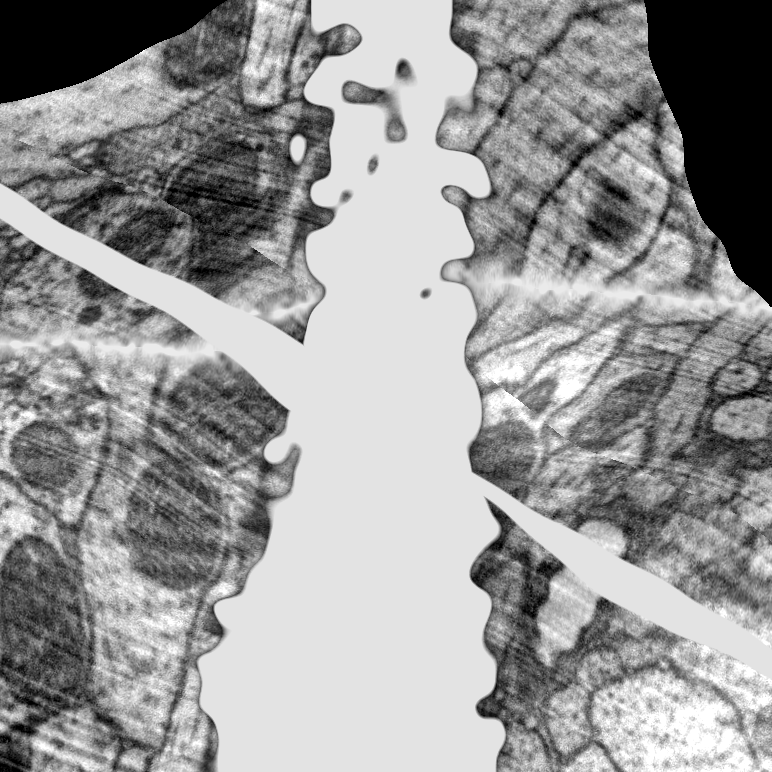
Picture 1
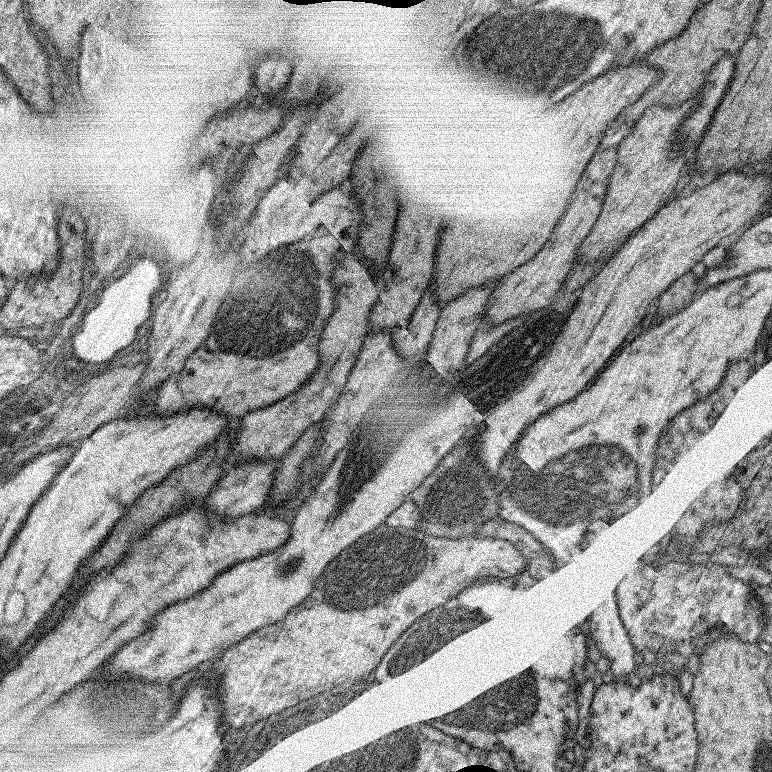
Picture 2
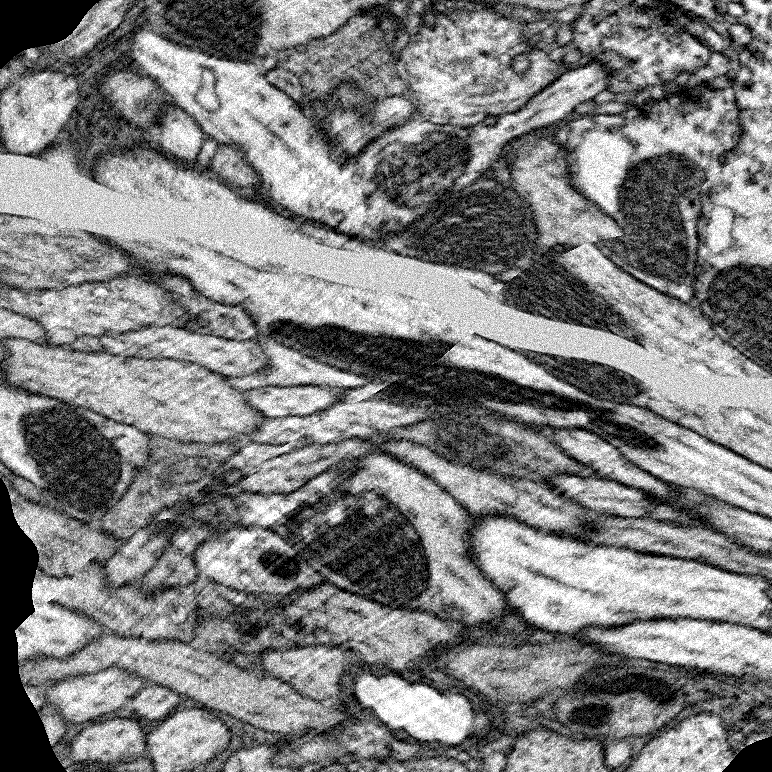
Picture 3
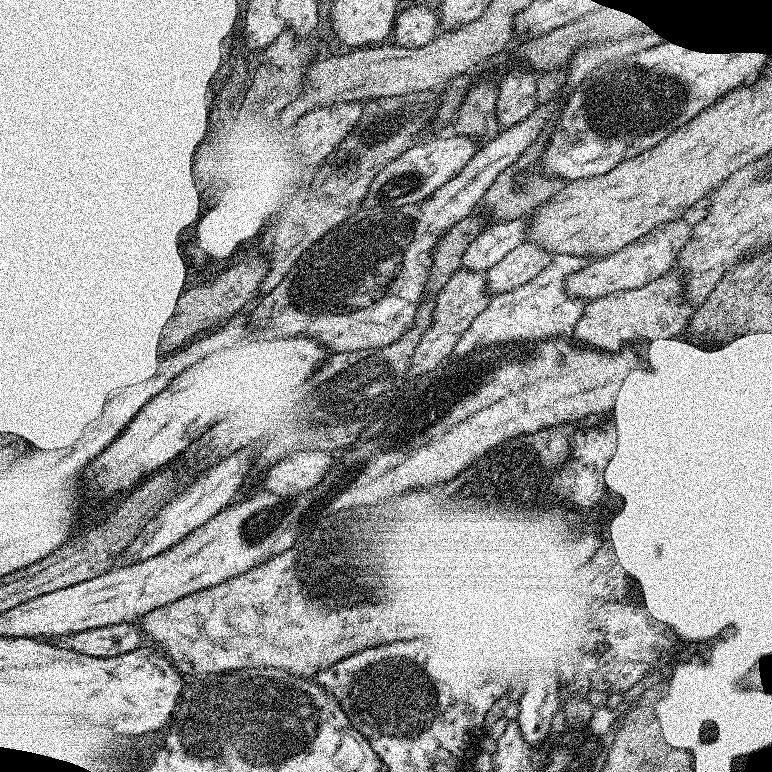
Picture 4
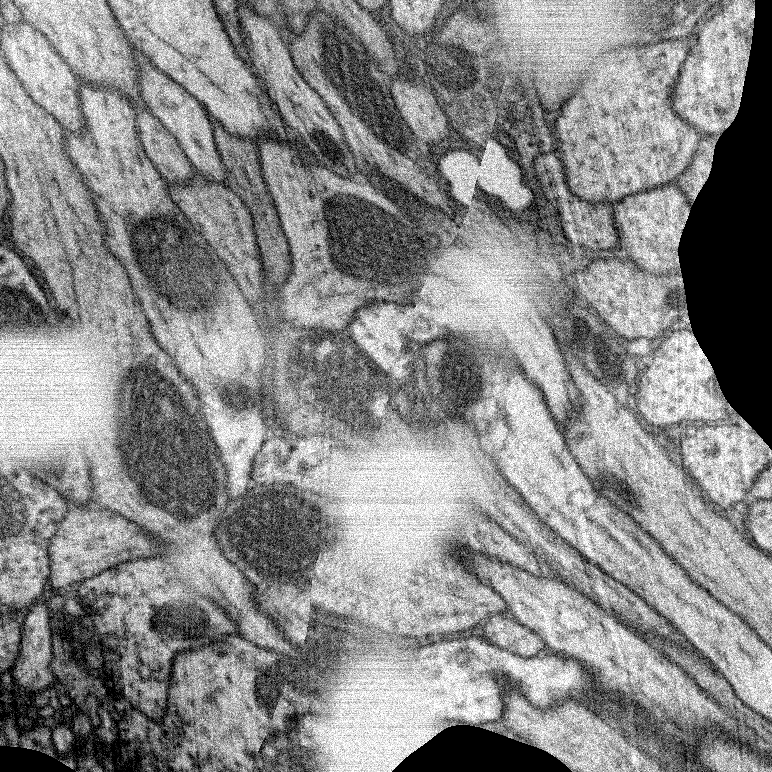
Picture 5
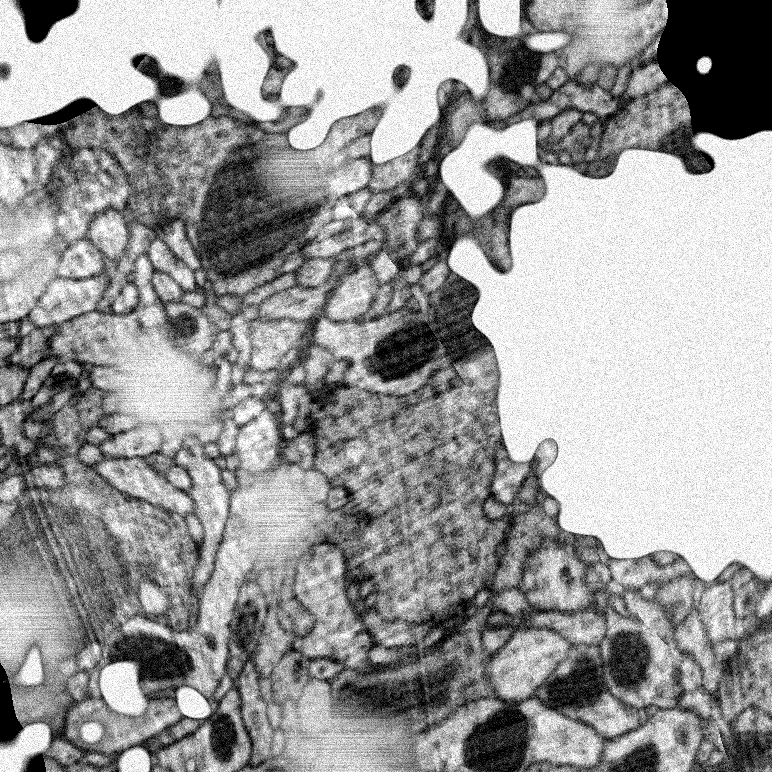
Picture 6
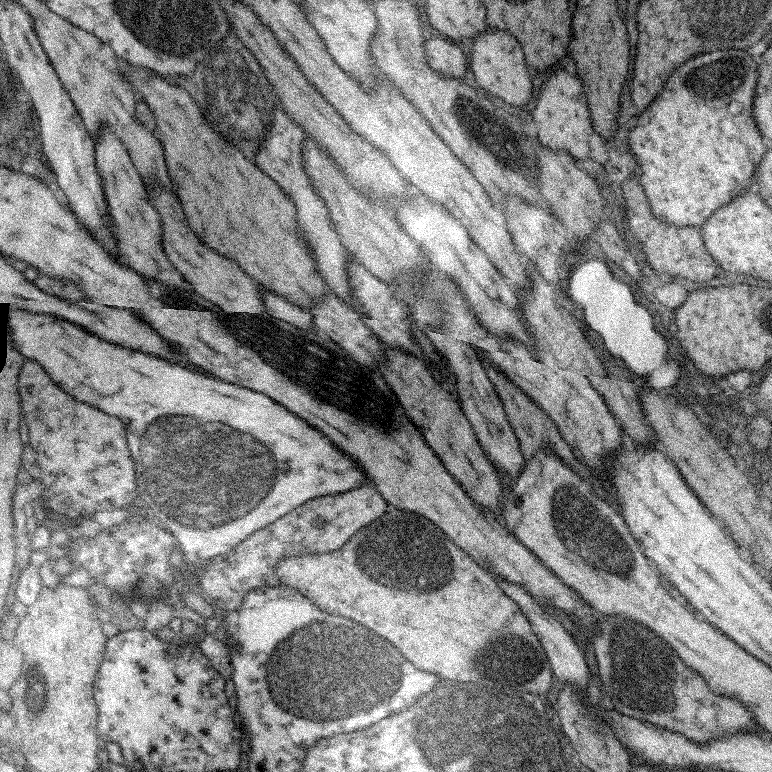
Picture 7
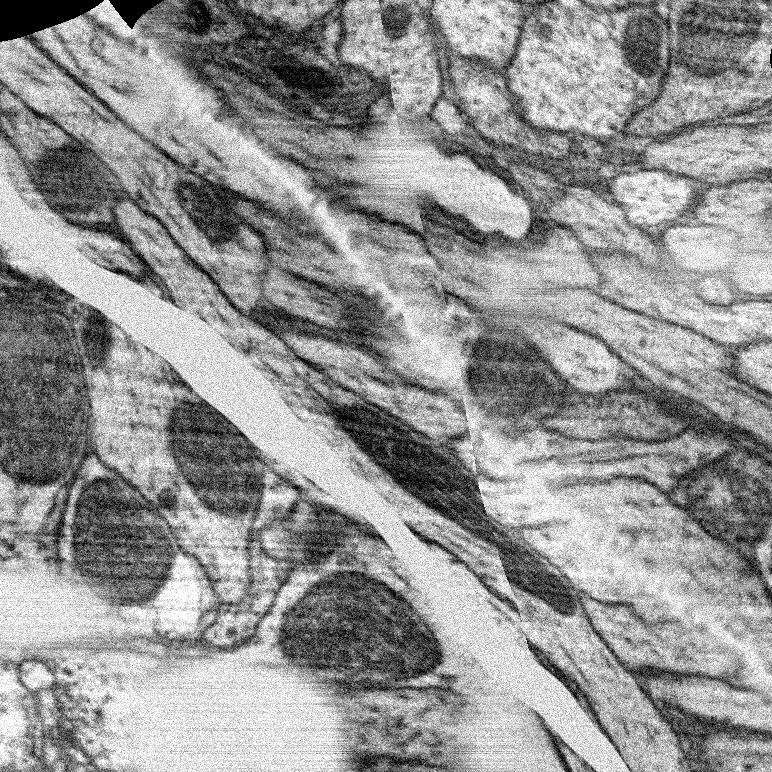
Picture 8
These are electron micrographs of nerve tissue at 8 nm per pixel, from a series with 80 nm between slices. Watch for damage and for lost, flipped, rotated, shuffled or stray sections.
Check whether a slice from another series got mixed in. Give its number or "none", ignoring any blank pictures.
6

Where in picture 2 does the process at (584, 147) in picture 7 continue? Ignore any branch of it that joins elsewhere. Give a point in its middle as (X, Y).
(114, 70)

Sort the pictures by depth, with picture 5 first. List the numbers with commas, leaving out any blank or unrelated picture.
5, 1, 4, 3, 2, 8, 7

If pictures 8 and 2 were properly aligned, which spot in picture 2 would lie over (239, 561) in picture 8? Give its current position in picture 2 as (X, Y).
(470, 549)

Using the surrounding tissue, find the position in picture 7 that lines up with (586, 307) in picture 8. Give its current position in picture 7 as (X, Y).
(471, 198)

